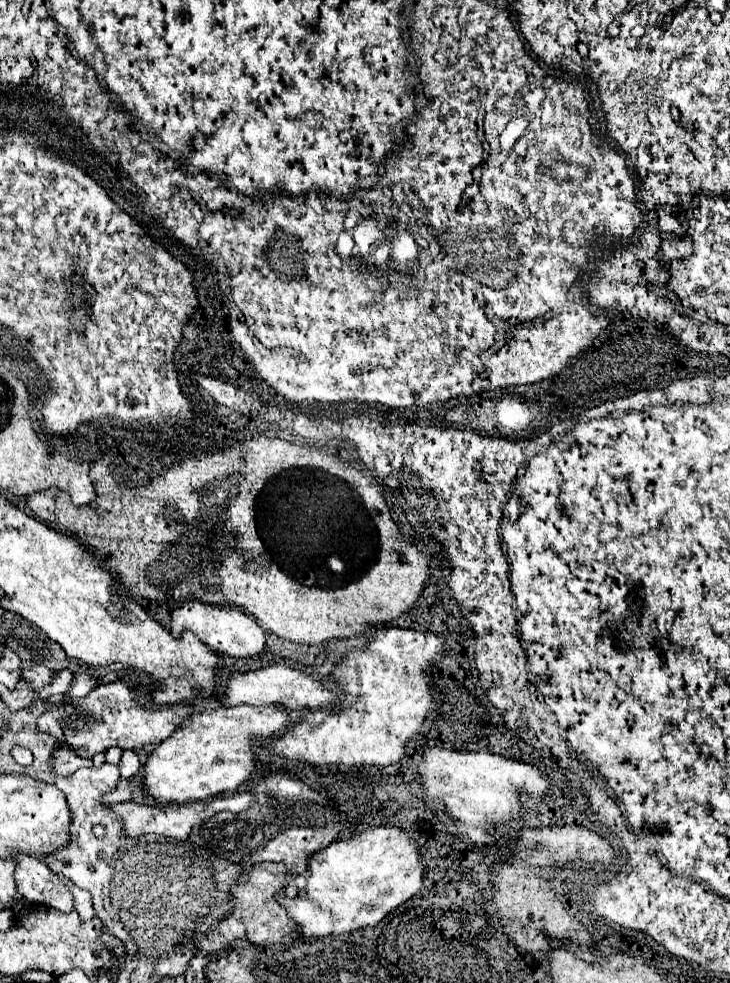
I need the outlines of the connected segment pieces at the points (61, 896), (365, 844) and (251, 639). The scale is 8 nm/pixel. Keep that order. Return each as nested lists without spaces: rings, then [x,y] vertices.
[[[16,853],[14,881],[16,889],[26,901],[54,907],[60,911],[72,911],[74,901],[70,889],[38,859],[26,853]]]
[[[374,827],[352,839],[316,851],[302,875],[290,877],[276,901],[296,921],[306,939],[344,935],[380,923],[388,911],[422,889],[424,867],[412,837],[398,827]]]
[[[188,601],[172,613],[170,633],[174,637],[180,637],[182,631],[196,633],[204,643],[208,643],[208,647],[230,657],[256,657],[266,645],[264,629],[260,629],[252,617],[248,617],[236,607],[216,607],[198,601]]]

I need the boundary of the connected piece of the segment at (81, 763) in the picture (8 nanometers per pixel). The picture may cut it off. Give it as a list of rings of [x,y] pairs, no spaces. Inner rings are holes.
[[[58,747],[52,753],[52,763],[54,763],[52,767],[54,773],[60,777],[70,777],[80,767],[92,767],[90,759],[76,757],[76,753],[72,753],[72,749],[66,749],[66,747]]]

